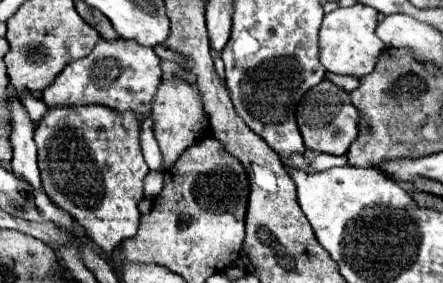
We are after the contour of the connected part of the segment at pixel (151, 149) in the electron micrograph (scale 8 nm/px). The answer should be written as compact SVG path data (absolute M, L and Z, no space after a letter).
M151 116L142 121L142 133L140 134L141 147L142 151L144 151L146 165L150 167L150 171L162 171L164 169L164 159L162 159L158 143L154 139L153 127L154 122Z

